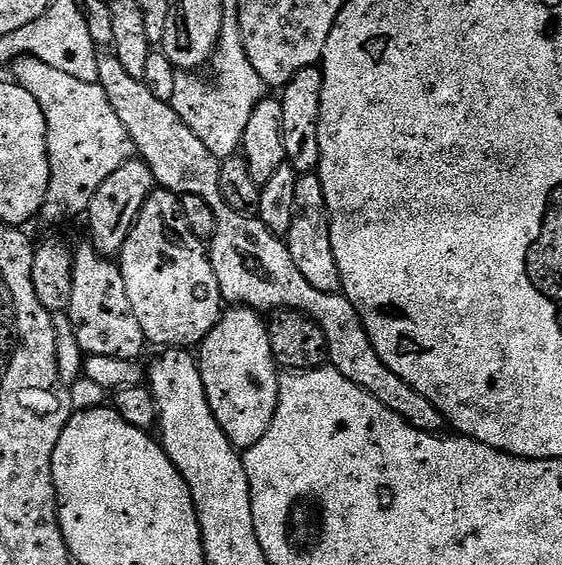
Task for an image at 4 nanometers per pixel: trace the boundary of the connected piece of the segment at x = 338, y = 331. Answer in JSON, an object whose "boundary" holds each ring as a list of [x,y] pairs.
{"boundary":[[[114,53],[100,54],[99,60],[103,62],[103,77],[99,80],[98,86],[107,83],[105,93],[109,97],[109,105],[113,105],[117,117],[121,117],[121,123],[129,129],[129,135],[135,142],[138,158],[149,164],[156,184],[162,190],[174,191],[180,197],[185,195],[205,197],[205,201],[209,201],[209,205],[213,205],[213,213],[217,213],[219,224],[217,225],[217,233],[209,241],[209,254],[213,273],[219,278],[220,296],[226,302],[228,299],[228,304],[242,305],[260,313],[275,313],[280,309],[290,309],[311,316],[311,320],[321,328],[327,338],[330,366],[345,377],[349,377],[349,381],[353,381],[353,385],[357,385],[368,391],[373,397],[377,397],[381,401],[381,405],[393,409],[393,413],[400,415],[406,423],[413,425],[418,431],[442,432],[445,420],[441,412],[429,400],[421,397],[421,393],[417,393],[417,389],[413,389],[404,379],[397,377],[397,373],[393,373],[393,369],[389,369],[385,365],[385,361],[381,361],[377,349],[373,349],[371,338],[368,337],[367,330],[363,327],[357,309],[353,309],[349,300],[341,293],[334,295],[313,289],[313,285],[309,285],[309,281],[305,281],[301,269],[297,269],[297,264],[293,261],[286,242],[280,236],[274,235],[254,214],[246,211],[234,211],[227,204],[219,184],[221,177],[220,159],[213,153],[209,153],[209,149],[205,149],[205,141],[201,141],[201,137],[197,137],[197,133],[181,117],[177,117],[177,113],[170,103],[155,97],[144,80],[129,77],[125,65],[121,65],[121,61]]]}

